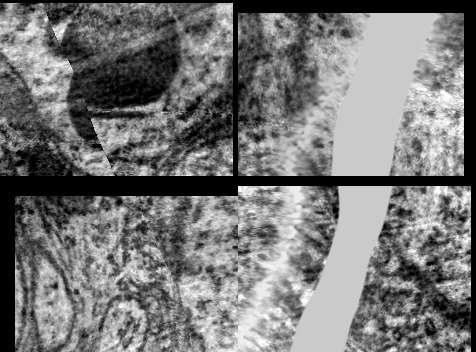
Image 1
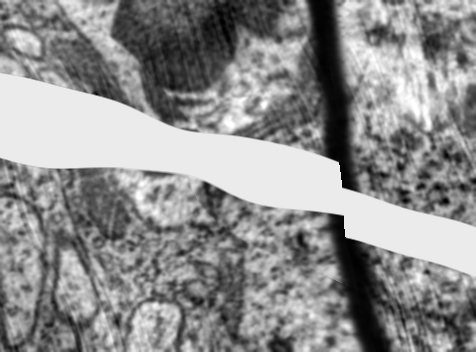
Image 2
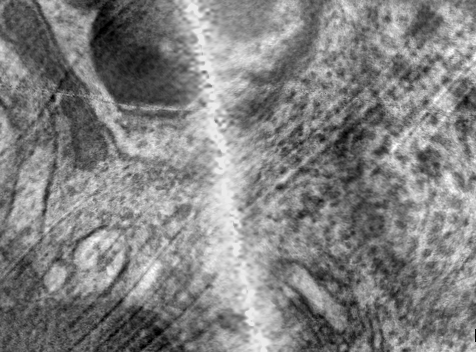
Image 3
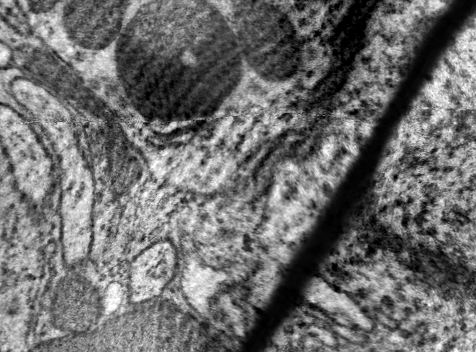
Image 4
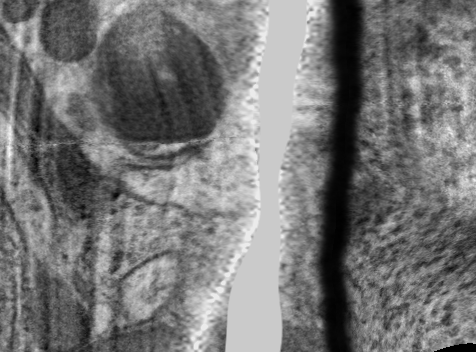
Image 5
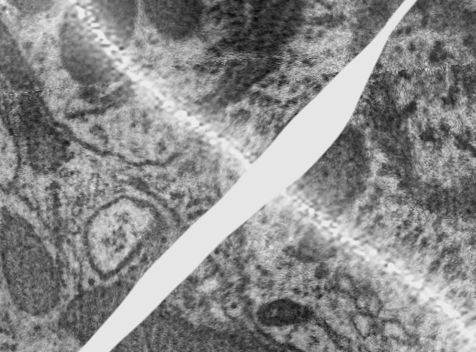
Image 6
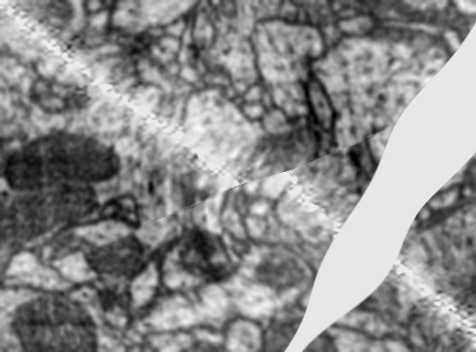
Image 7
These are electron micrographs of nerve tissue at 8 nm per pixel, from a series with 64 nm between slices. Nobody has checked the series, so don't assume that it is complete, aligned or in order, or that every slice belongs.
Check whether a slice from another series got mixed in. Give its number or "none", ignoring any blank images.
7

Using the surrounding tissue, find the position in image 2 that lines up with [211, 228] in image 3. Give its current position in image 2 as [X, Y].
[266, 272]

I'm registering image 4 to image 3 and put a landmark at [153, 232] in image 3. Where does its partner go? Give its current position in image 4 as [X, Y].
[196, 252]

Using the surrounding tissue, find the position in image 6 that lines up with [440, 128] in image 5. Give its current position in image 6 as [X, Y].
[395, 95]

